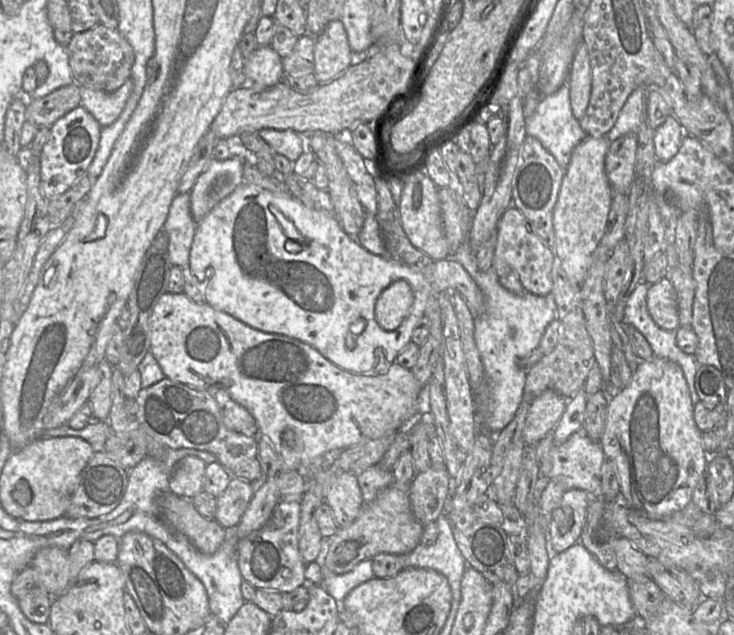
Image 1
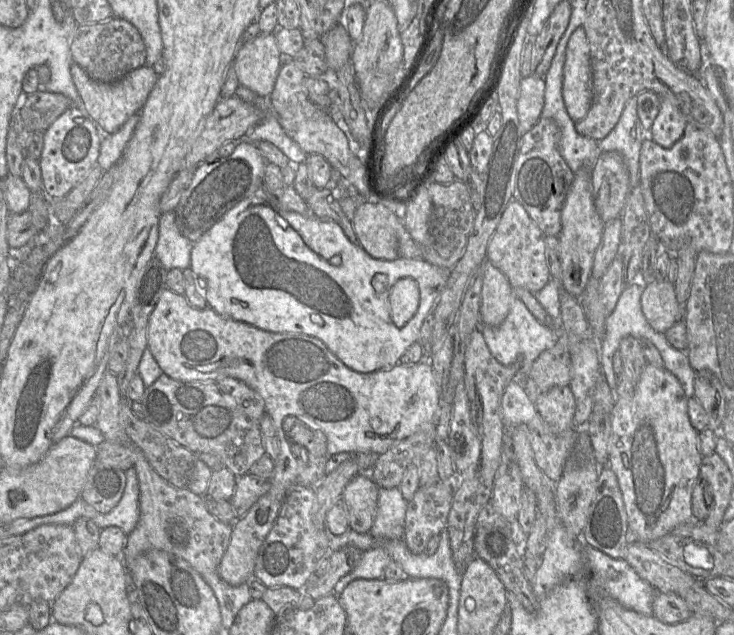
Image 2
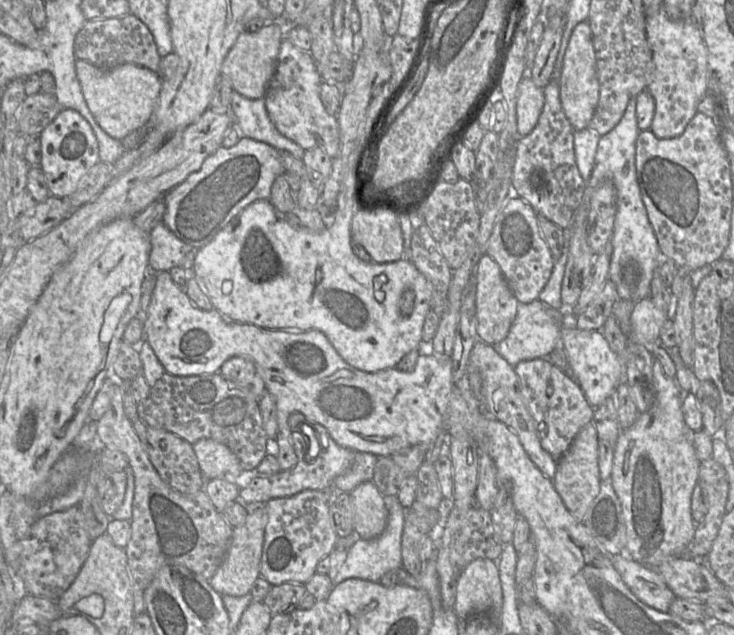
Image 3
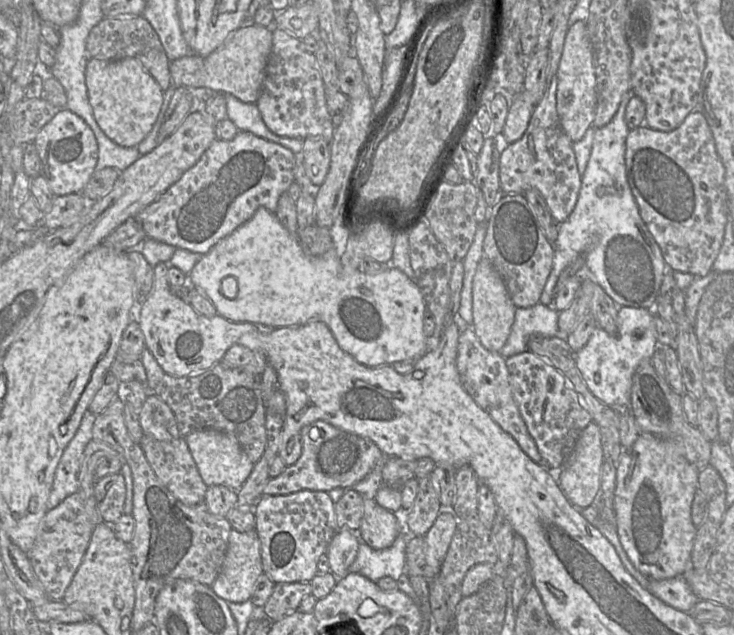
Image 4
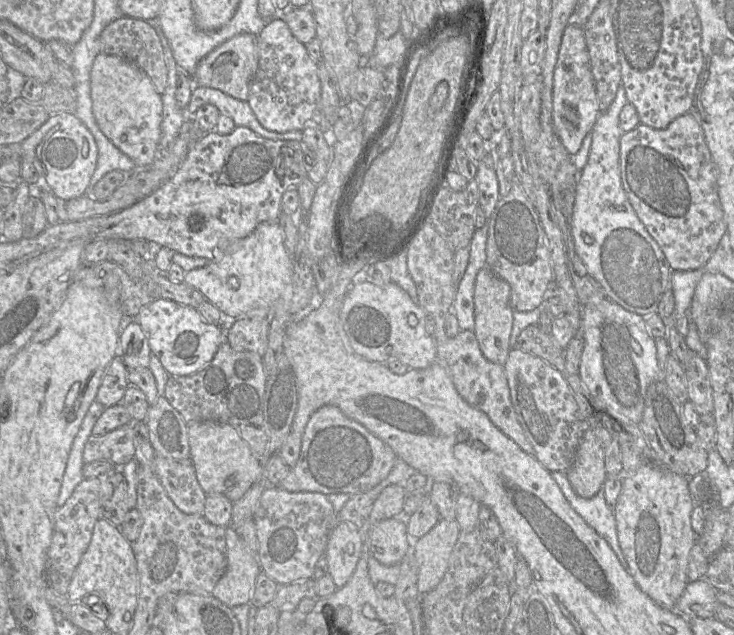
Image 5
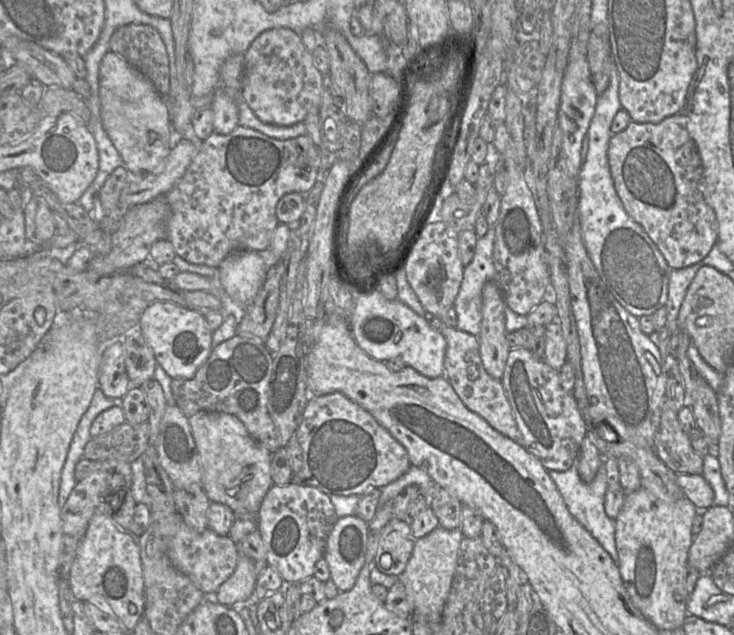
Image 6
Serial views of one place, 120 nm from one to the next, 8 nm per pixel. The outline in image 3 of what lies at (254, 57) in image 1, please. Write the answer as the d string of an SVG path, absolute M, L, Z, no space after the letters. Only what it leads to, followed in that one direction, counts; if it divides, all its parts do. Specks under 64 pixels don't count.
M266 23L255 33L243 31L223 61L221 77L227 78L233 90L248 99L264 98L268 83L275 71L284 35L284 28L277 23Z

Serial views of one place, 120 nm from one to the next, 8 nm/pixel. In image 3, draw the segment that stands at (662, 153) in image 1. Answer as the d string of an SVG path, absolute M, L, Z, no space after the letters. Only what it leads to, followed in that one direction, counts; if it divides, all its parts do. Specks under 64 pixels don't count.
M662 8L646 16L646 38L652 52L654 71L647 91L655 102L654 116L650 126L652 133L660 139L680 136L689 121L697 113L698 103L707 91L707 50L699 26L693 20L673 20Z

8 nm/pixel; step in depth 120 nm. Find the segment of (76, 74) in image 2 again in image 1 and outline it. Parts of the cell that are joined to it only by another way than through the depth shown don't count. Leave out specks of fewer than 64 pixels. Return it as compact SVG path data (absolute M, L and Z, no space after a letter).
M130 77L120 88L111 93L80 87L81 105L103 128L111 125L118 119L132 90L133 81Z

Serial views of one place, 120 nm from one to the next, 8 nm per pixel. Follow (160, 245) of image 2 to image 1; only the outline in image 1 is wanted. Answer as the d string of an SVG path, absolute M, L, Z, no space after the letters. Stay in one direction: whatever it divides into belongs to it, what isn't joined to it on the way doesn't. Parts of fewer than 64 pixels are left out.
M177 193L163 224L168 233L168 255L175 266L189 265L189 254L197 223L190 210L190 193Z

